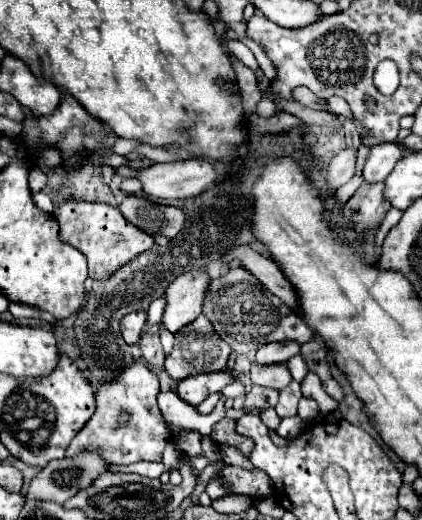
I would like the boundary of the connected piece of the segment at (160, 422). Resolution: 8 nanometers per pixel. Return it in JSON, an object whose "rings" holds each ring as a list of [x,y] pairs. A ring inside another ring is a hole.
{"rings":[[[144,364],[126,366],[116,380],[100,386],[96,394],[96,412],[74,436],[66,456],[74,456],[84,450],[98,450],[108,464],[160,462],[164,446],[172,440],[172,430],[166,426],[164,416],[156,404],[158,394],[160,384],[154,372],[150,372]],[[122,416],[128,416],[128,420],[118,426]]]}

